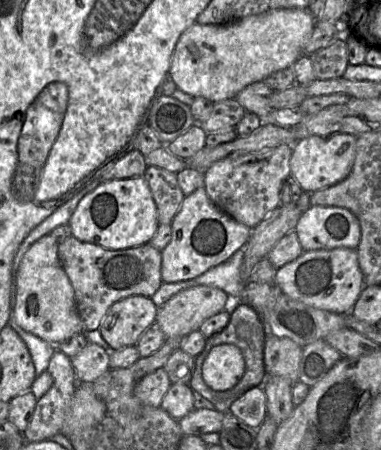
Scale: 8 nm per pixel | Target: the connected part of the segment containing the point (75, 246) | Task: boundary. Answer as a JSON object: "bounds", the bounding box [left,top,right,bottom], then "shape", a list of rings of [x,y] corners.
{"bounds":[58,236,162,331],"shape":[[[71,236],[59,243],[58,255],[72,284],[84,331],[99,329],[114,303],[133,295],[152,297],[162,284],[161,251],[151,243],[123,250],[109,250]]]}

